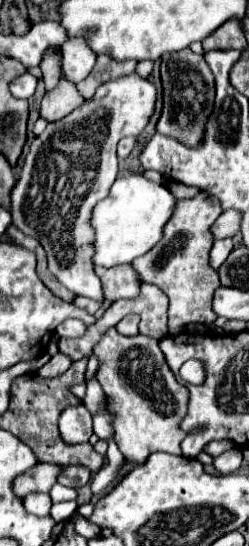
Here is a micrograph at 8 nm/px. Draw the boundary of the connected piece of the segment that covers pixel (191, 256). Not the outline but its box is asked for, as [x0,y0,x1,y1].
[130,195,226,335]

